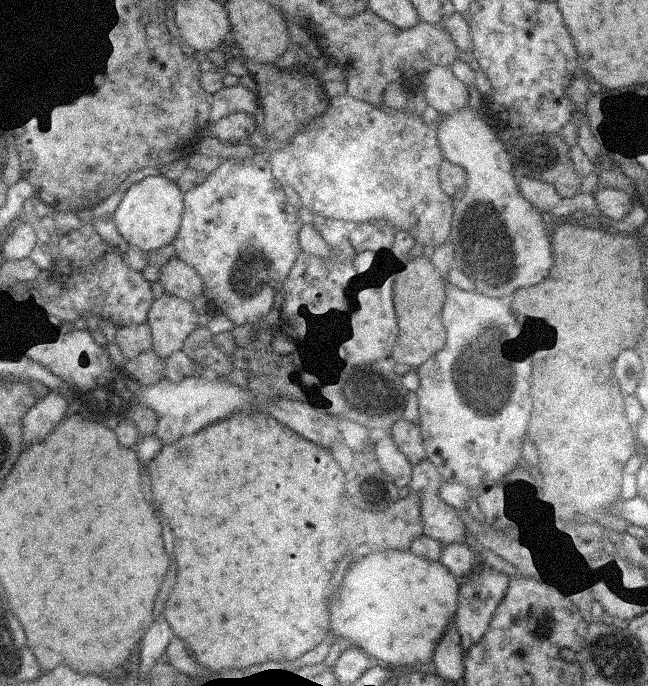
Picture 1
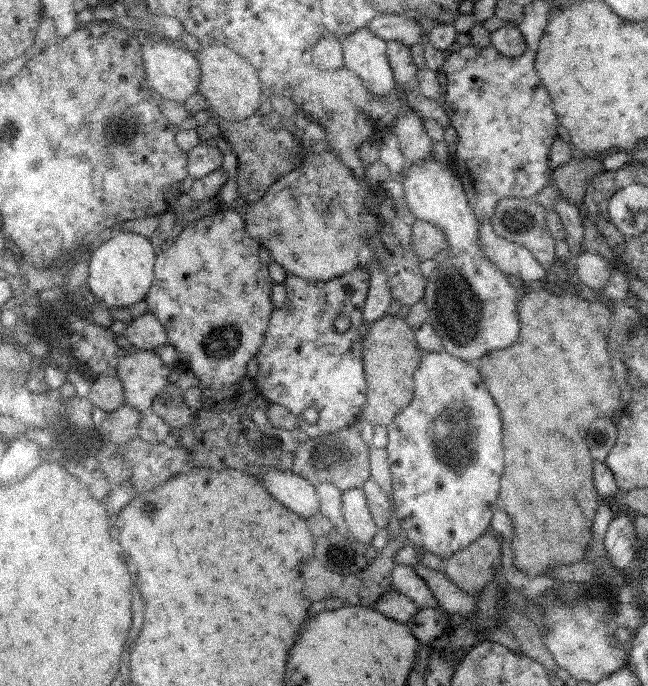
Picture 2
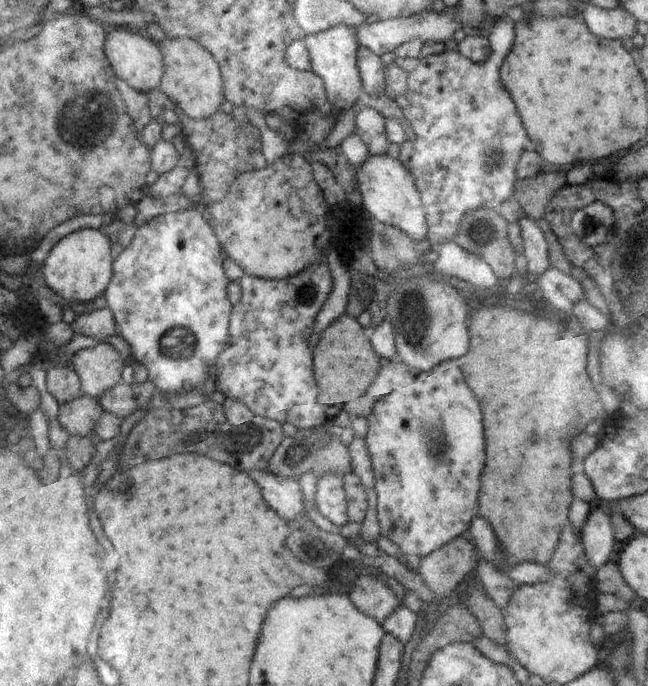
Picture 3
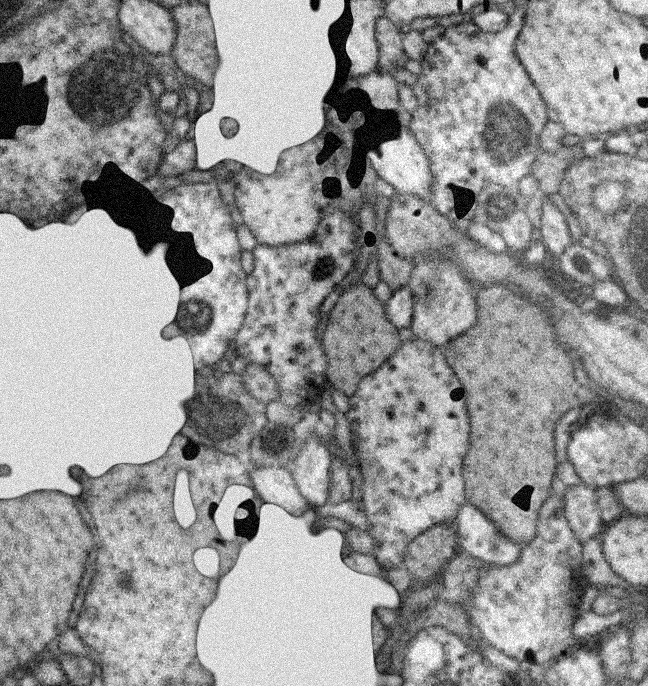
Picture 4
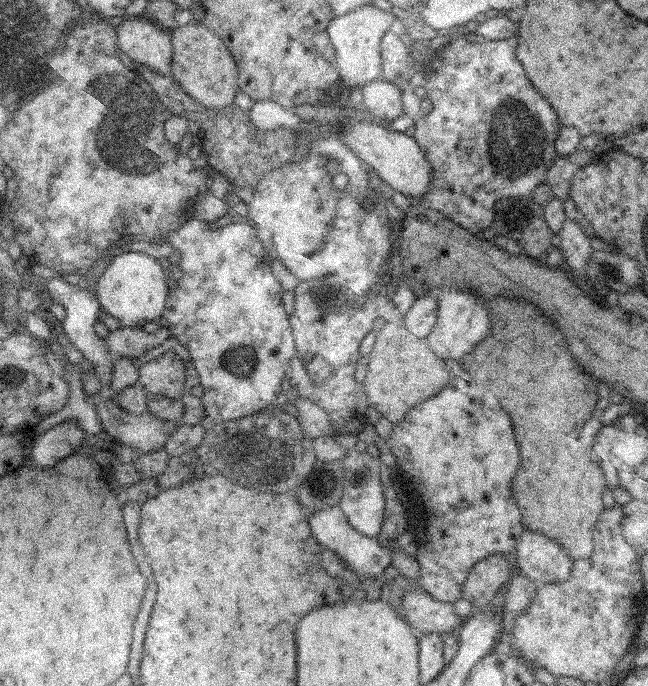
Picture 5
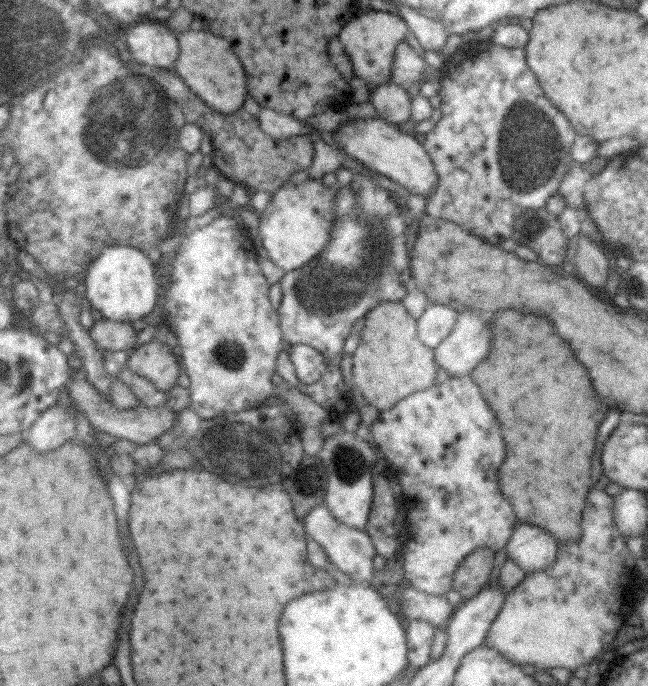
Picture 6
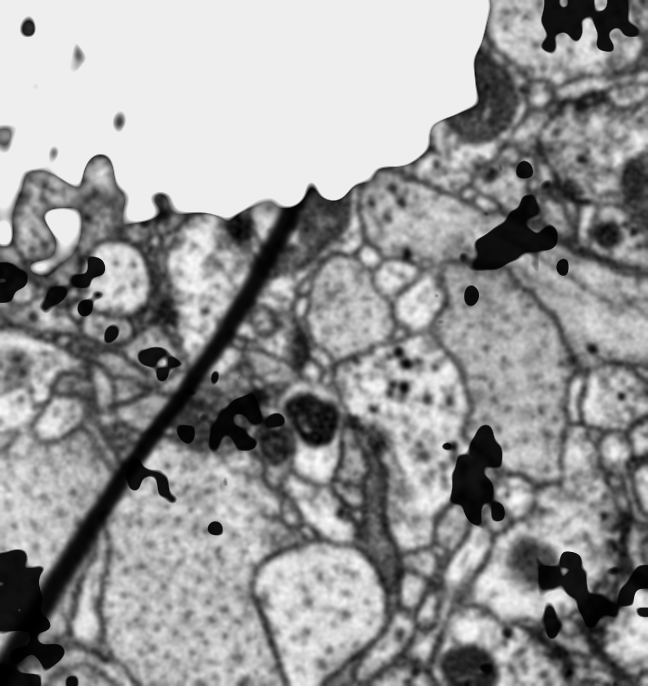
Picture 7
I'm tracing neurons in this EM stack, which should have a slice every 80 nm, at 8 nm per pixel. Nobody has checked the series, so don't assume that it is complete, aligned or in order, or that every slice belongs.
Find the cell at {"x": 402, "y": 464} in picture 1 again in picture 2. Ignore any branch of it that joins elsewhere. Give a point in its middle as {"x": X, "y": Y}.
{"x": 356, "y": 516}

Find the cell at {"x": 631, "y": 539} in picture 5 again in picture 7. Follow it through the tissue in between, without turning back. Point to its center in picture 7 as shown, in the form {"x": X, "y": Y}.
{"x": 616, "y": 452}

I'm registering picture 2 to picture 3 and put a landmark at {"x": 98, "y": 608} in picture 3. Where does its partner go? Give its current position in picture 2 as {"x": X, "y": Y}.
{"x": 127, "y": 626}

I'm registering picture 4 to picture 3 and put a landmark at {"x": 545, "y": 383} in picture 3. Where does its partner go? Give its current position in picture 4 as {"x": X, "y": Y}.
{"x": 529, "y": 366}

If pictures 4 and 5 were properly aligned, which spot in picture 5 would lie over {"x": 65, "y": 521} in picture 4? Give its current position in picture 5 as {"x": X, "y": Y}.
{"x": 120, "y": 568}

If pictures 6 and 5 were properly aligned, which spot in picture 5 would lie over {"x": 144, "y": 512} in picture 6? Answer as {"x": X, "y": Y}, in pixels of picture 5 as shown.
{"x": 156, "y": 520}

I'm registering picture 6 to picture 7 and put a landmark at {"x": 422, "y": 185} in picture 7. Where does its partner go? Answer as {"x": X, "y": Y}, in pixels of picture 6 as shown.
{"x": 471, "y": 236}

